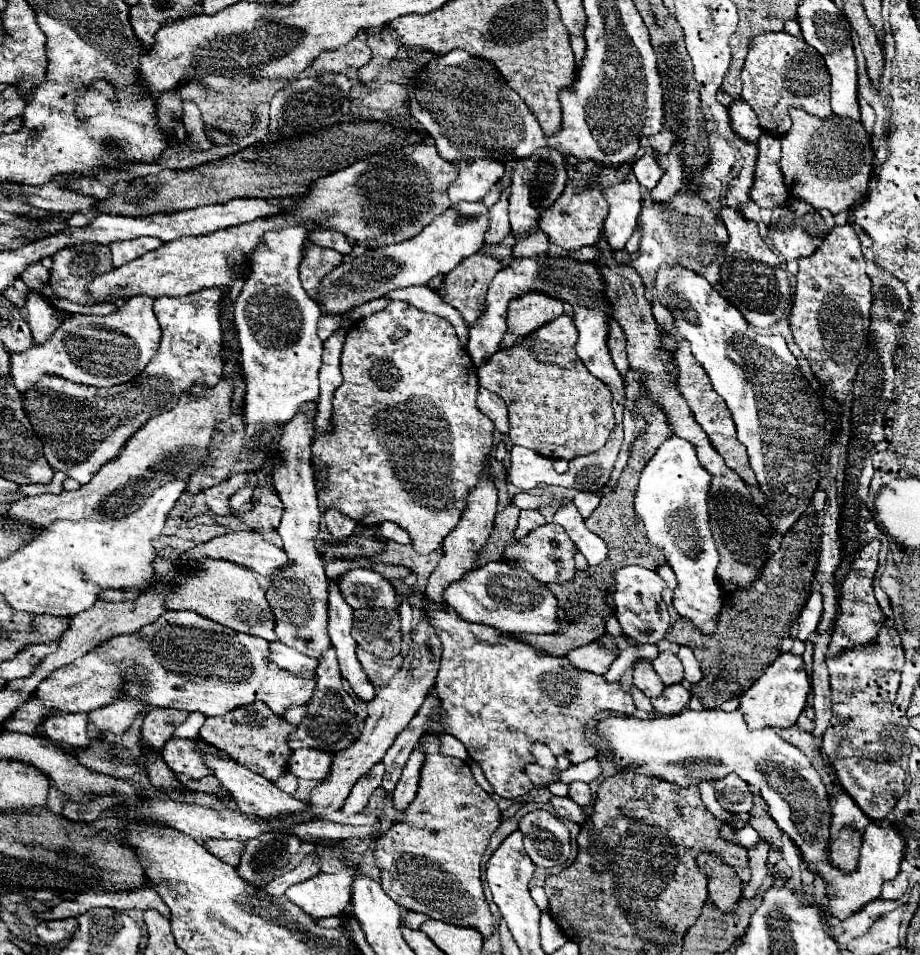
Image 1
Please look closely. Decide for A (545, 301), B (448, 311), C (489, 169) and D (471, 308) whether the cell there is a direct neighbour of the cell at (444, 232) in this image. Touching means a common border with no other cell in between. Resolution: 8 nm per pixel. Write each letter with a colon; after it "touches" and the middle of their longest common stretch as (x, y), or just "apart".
A: apart
B: touches (404, 287)
C: touches (466, 201)
D: touches (461, 261)

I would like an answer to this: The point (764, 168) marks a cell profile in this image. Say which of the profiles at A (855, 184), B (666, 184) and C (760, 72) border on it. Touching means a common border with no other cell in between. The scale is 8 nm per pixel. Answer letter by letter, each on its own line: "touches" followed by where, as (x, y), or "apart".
A: touches (780, 169)
B: apart
C: touches (771, 134)

